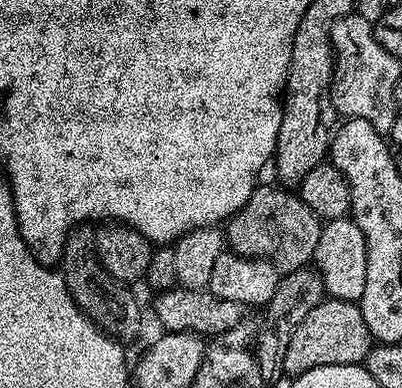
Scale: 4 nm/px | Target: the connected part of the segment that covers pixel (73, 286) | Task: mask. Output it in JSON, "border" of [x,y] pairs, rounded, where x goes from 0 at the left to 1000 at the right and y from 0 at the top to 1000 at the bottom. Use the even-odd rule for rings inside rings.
{"border":[[[219,577],[182,582],[159,631],[159,655],[149,662],[159,729],[169,735],[184,784],[229,832],[271,861],[276,871],[311,876],[328,871],[348,851],[348,778],[326,758],[321,740],[279,716],[239,657],[239,593]]]}

